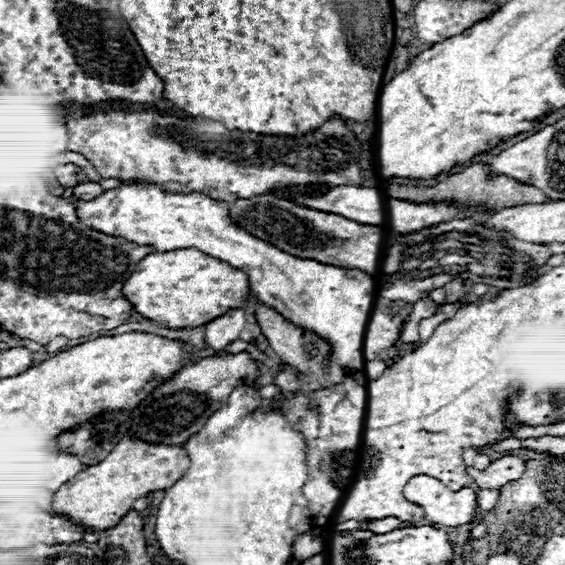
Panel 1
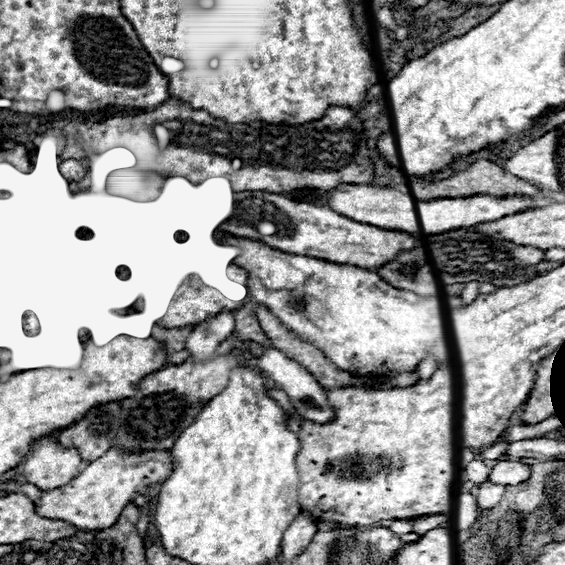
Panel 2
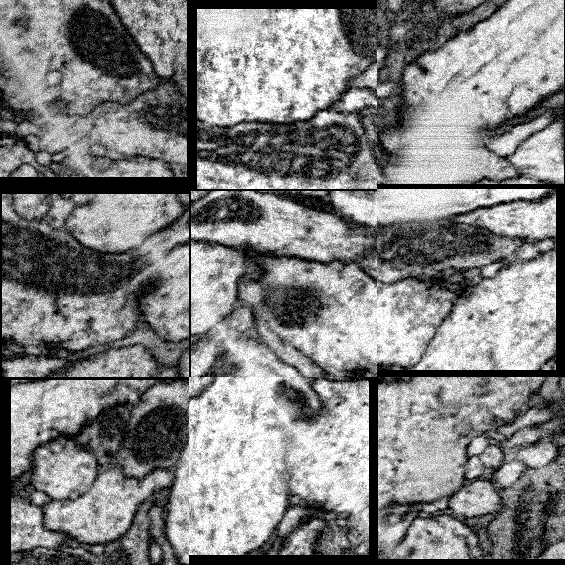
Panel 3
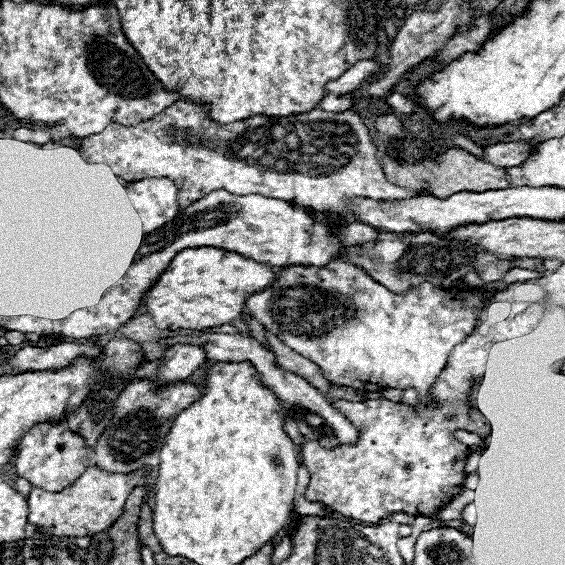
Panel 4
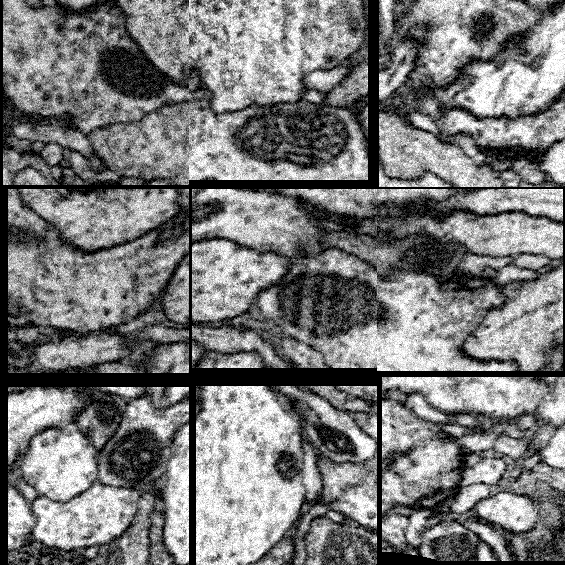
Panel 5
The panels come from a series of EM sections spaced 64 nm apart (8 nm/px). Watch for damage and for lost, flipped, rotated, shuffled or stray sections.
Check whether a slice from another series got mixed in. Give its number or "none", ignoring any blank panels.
none

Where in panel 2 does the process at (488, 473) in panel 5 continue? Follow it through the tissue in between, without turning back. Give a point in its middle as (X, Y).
(478, 471)

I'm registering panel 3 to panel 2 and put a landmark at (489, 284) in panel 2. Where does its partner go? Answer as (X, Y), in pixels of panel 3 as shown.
(488, 269)

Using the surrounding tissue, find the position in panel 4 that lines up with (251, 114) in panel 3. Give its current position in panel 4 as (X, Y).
(246, 111)

